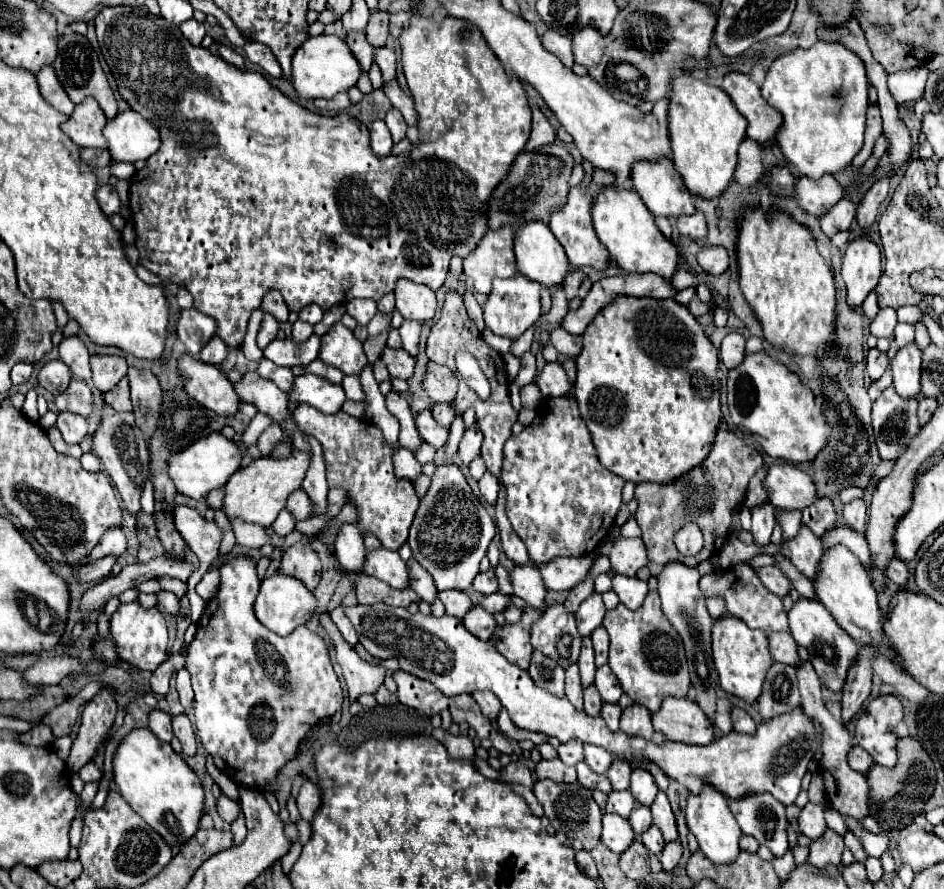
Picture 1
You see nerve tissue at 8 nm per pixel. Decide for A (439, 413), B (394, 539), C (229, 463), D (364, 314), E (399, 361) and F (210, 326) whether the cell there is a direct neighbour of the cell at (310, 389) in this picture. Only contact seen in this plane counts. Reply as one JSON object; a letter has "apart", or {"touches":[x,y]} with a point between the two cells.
{"A":"apart","B":{"touches":[319,409]},"C":"apart","D":"apart","E":"apart","F":"apart"}

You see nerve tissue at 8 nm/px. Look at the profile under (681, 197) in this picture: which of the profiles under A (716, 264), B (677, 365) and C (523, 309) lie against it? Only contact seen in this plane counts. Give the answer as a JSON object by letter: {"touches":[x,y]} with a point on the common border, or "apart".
{"A":"apart","B":"apart","C":"apart"}

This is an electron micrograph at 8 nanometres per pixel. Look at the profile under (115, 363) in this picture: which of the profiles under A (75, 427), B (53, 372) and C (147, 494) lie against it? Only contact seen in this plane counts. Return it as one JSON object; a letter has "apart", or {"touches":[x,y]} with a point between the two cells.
{"A":"apart","B":"apart","C":"apart"}

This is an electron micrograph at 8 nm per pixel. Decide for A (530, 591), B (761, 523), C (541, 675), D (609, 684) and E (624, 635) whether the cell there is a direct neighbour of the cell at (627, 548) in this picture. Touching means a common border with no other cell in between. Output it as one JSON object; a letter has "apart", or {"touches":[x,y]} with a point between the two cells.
{"A":"apart","B":"apart","C":"apart","D":"apart","E":"apart"}

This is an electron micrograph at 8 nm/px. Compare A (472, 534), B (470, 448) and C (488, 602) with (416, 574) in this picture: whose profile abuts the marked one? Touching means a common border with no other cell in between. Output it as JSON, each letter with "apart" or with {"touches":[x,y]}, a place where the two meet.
{"A":{"touches":[426,571]},"B":"apart","C":"apart"}

